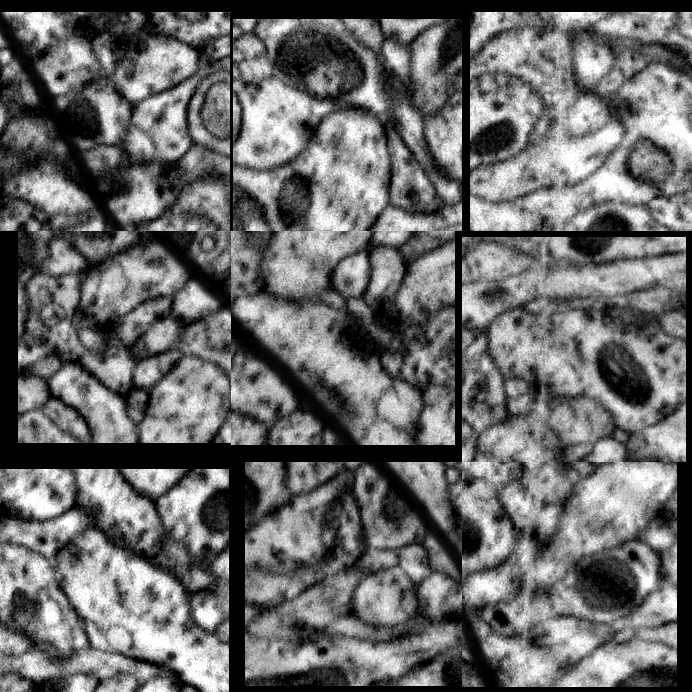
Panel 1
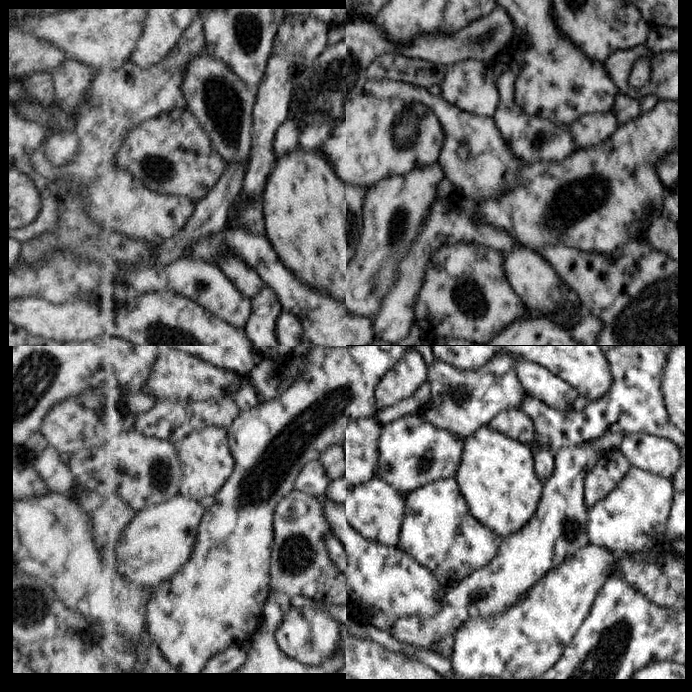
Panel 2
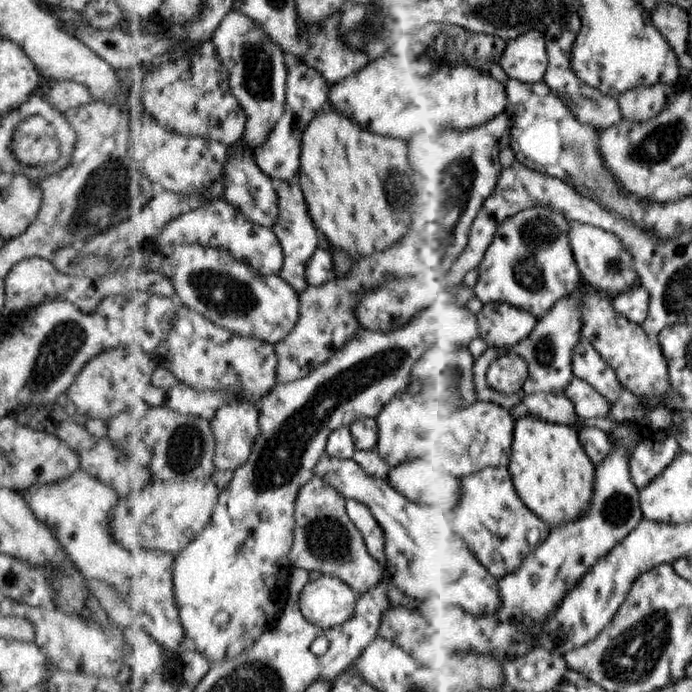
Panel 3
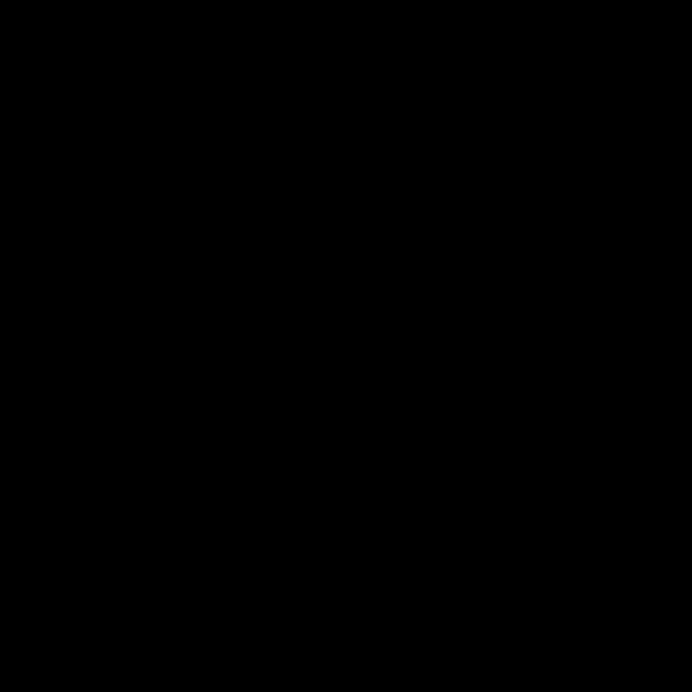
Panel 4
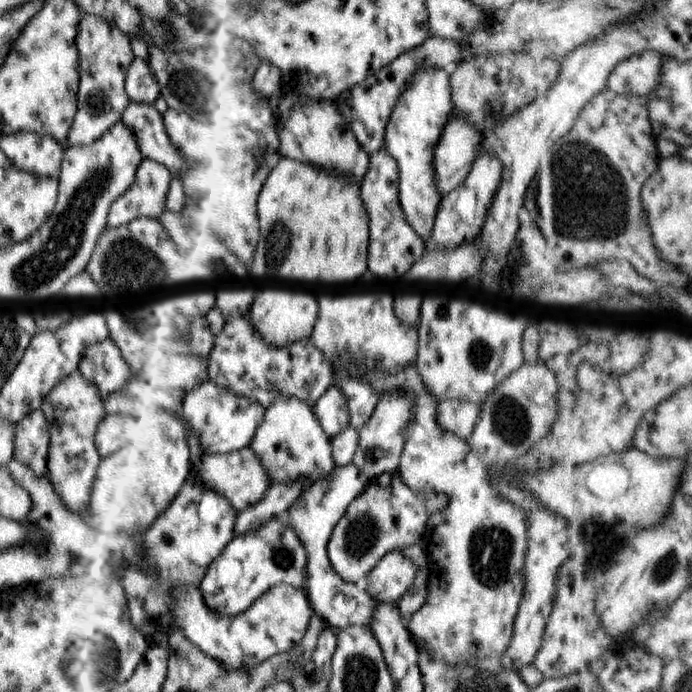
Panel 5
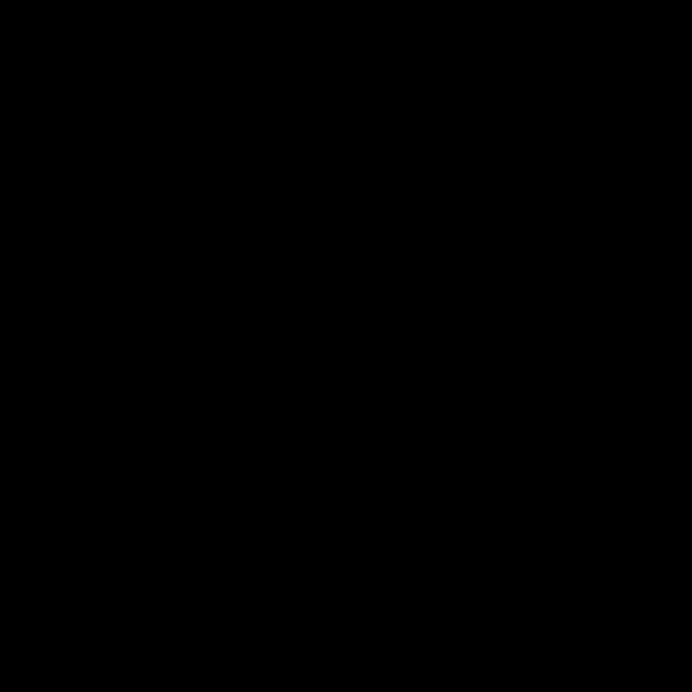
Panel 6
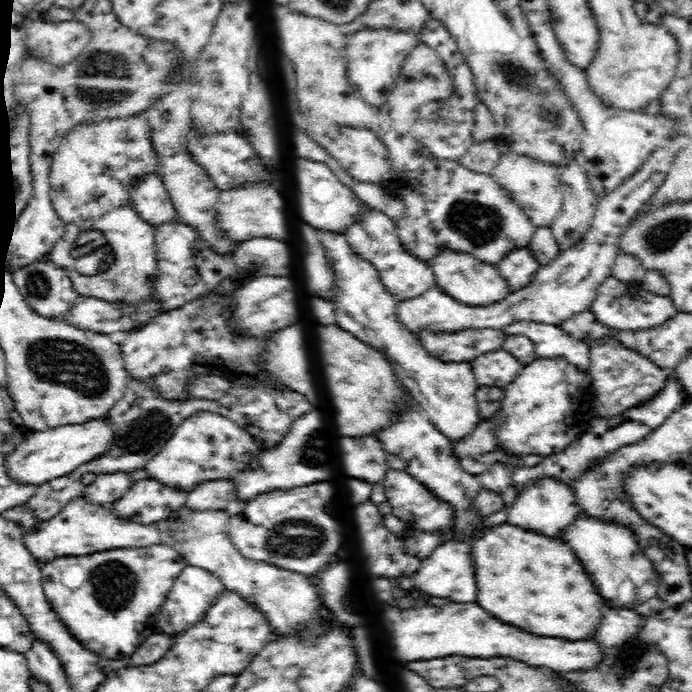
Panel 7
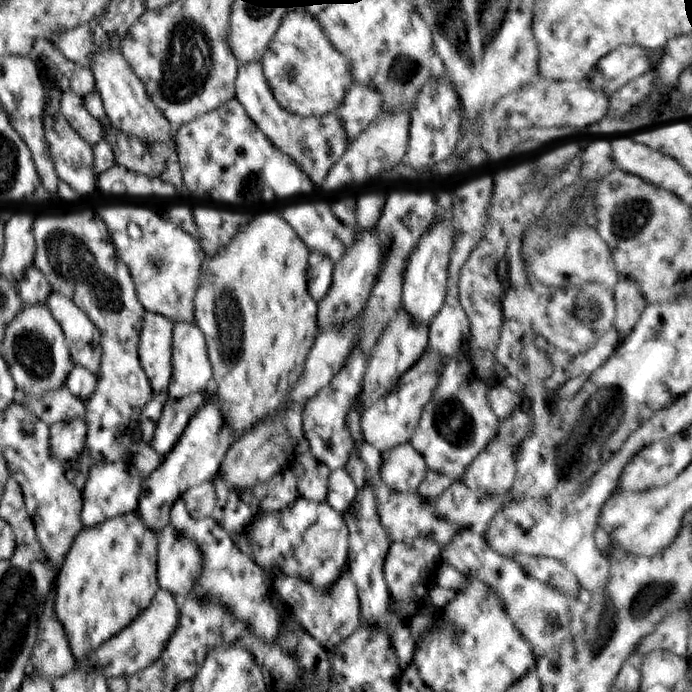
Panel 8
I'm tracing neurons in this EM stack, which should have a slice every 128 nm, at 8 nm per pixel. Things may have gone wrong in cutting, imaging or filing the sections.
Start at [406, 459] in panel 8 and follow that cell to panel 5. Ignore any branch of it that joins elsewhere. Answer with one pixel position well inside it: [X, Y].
[461, 419]

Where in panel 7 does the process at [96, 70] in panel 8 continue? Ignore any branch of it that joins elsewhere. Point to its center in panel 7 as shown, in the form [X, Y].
[44, 455]

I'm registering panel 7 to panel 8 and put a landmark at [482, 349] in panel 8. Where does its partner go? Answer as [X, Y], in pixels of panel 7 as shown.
[420, 174]

